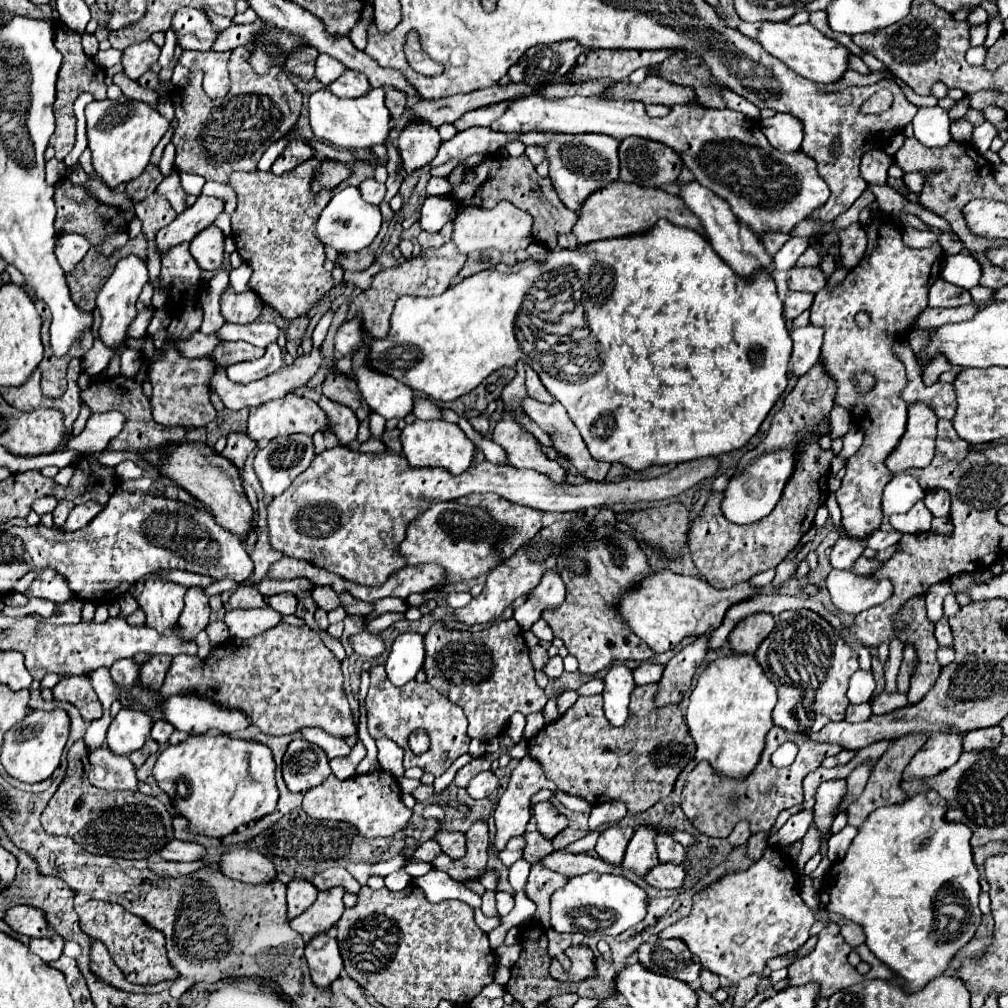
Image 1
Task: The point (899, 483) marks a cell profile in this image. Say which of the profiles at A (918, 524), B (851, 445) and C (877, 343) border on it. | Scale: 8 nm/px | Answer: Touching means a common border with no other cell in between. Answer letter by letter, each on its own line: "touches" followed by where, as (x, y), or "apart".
A: touches (908, 509)
B: apart
C: touches (881, 496)

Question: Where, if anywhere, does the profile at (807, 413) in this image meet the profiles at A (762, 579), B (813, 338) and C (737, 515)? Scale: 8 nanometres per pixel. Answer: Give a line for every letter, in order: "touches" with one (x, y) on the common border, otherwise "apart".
A: touches (761, 571)
B: touches (808, 370)
C: touches (781, 492)

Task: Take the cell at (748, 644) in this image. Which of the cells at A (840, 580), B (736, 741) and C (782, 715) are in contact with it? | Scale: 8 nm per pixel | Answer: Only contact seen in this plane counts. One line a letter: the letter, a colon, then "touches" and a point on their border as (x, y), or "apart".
A: apart
B: touches (743, 652)
C: touches (766, 636)

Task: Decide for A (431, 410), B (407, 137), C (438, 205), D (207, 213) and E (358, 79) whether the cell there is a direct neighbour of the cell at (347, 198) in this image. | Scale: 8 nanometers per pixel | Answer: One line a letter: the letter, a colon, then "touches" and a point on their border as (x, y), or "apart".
A: apart
B: apart
C: apart
D: apart
E: apart

